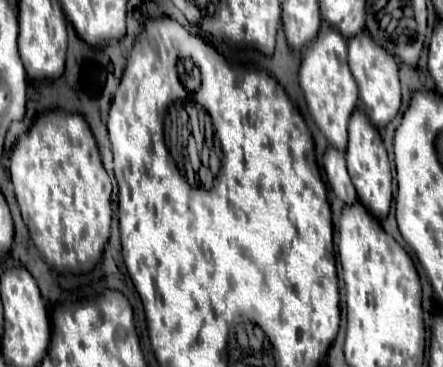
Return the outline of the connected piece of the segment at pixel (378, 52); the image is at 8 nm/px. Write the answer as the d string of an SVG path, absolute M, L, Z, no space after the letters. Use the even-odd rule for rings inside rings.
M363 30L363 34L357 34L355 38L349 38L347 58L349 58L351 72L359 84L359 98L363 102L363 108L369 120L379 130L383 130L393 120L393 116L399 112L399 106L401 106L401 84L399 84L399 74L397 74L399 62L395 56L387 54L387 50L377 46L377 42L371 38L367 30Z

